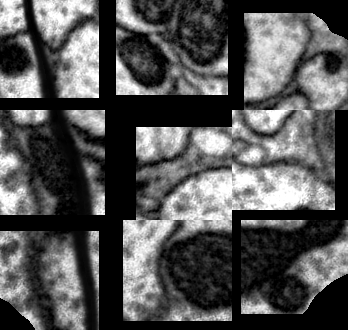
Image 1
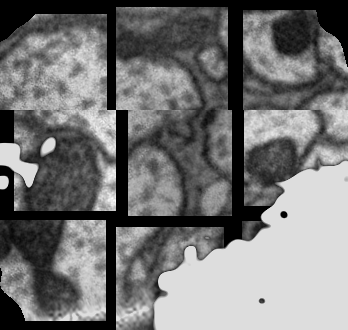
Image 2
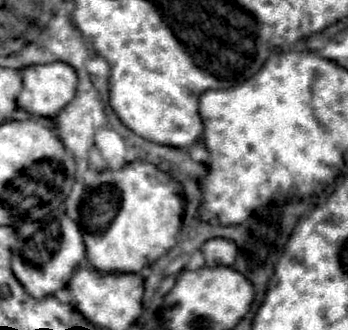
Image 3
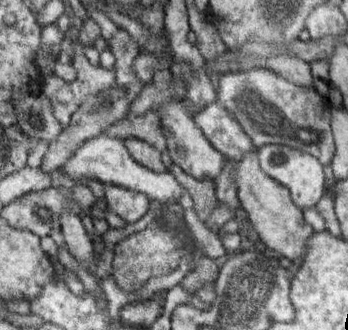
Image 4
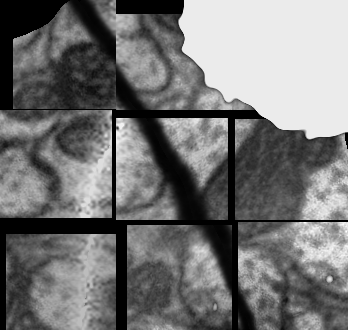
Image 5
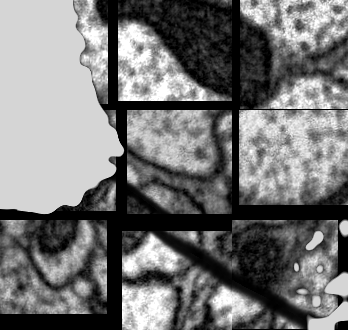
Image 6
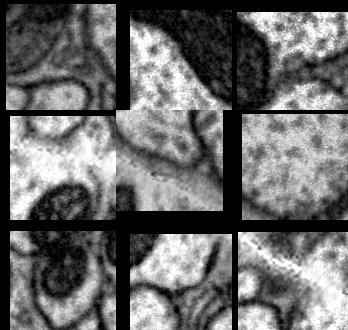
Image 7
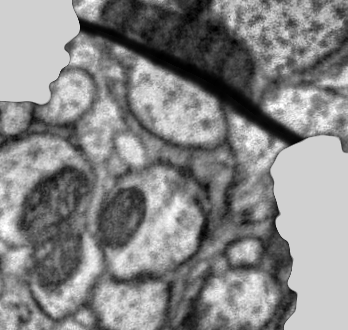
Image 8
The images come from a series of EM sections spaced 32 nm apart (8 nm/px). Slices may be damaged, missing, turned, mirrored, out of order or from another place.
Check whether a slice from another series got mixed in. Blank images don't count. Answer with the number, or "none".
4

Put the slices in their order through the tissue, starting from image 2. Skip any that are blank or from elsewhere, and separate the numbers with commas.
2, 1, 3, 8, 6, 5, 7

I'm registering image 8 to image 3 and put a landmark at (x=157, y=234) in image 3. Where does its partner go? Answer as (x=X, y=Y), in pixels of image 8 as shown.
(x=178, y=242)

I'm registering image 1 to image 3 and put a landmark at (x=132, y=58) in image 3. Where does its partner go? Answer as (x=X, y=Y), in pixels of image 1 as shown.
(x=234, y=189)

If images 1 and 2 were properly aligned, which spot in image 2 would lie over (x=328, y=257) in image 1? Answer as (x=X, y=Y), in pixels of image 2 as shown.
(x=18, y=289)

